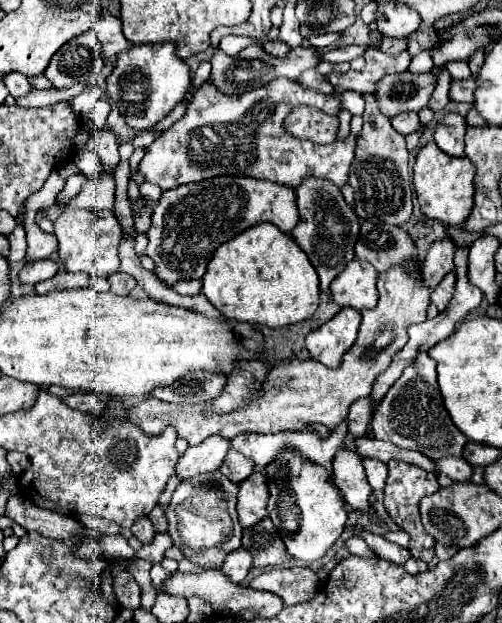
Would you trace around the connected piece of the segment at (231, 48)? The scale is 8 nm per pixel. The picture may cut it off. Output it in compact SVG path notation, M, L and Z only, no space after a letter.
M230 35L222 39L219 49L229 56L237 56L243 48L251 44L254 44L252 38Z

